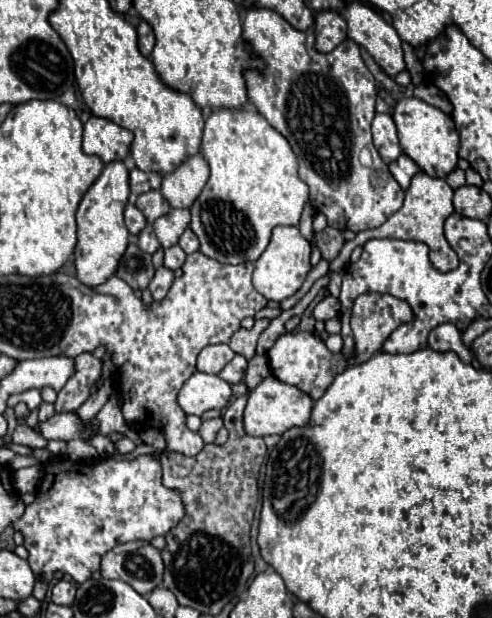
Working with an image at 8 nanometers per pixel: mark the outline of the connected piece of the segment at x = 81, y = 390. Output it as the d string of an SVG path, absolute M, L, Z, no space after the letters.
M81 353L75 359L75 373L59 391L55 409L57 411L77 411L91 395L93 387L101 379L103 361L93 357L91 353Z

